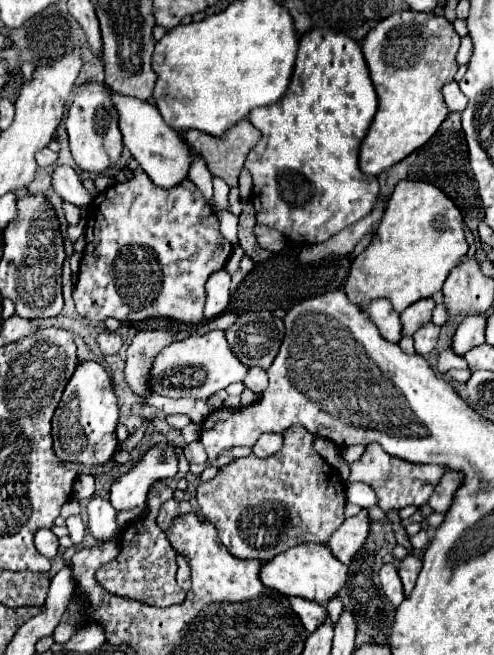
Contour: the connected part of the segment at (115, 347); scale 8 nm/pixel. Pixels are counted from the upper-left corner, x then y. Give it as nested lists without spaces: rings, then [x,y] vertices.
[[[104,330],[98,338],[96,338],[96,344],[100,346],[100,350],[104,354],[118,354],[120,346],[122,346],[122,336],[118,332],[110,332],[110,330]]]

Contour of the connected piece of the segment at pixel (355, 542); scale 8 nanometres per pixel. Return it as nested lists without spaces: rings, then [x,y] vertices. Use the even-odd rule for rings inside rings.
[[[362,510],[356,516],[346,518],[344,524],[336,532],[332,532],[326,546],[342,564],[350,564],[354,554],[362,548],[368,530],[370,530],[370,520],[366,510]]]

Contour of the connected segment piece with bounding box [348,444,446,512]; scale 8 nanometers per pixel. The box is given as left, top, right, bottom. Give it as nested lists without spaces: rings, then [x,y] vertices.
[[[370,444],[366,454],[350,464],[348,482],[366,482],[368,486],[372,486],[372,490],[378,494],[378,506],[388,512],[388,510],[400,510],[408,504],[414,504],[414,506],[426,504],[436,488],[436,482],[444,476],[444,472],[446,470],[442,466],[410,464],[406,460],[386,454],[380,448],[380,444]]]

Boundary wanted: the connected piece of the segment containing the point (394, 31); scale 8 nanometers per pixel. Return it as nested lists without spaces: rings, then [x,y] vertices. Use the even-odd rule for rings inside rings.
[[[394,12],[394,16],[388,16],[368,32],[362,52],[378,94],[378,112],[358,152],[358,164],[364,174],[378,176],[436,134],[448,116],[442,86],[454,80],[458,46],[460,36],[452,24],[434,12]]]

